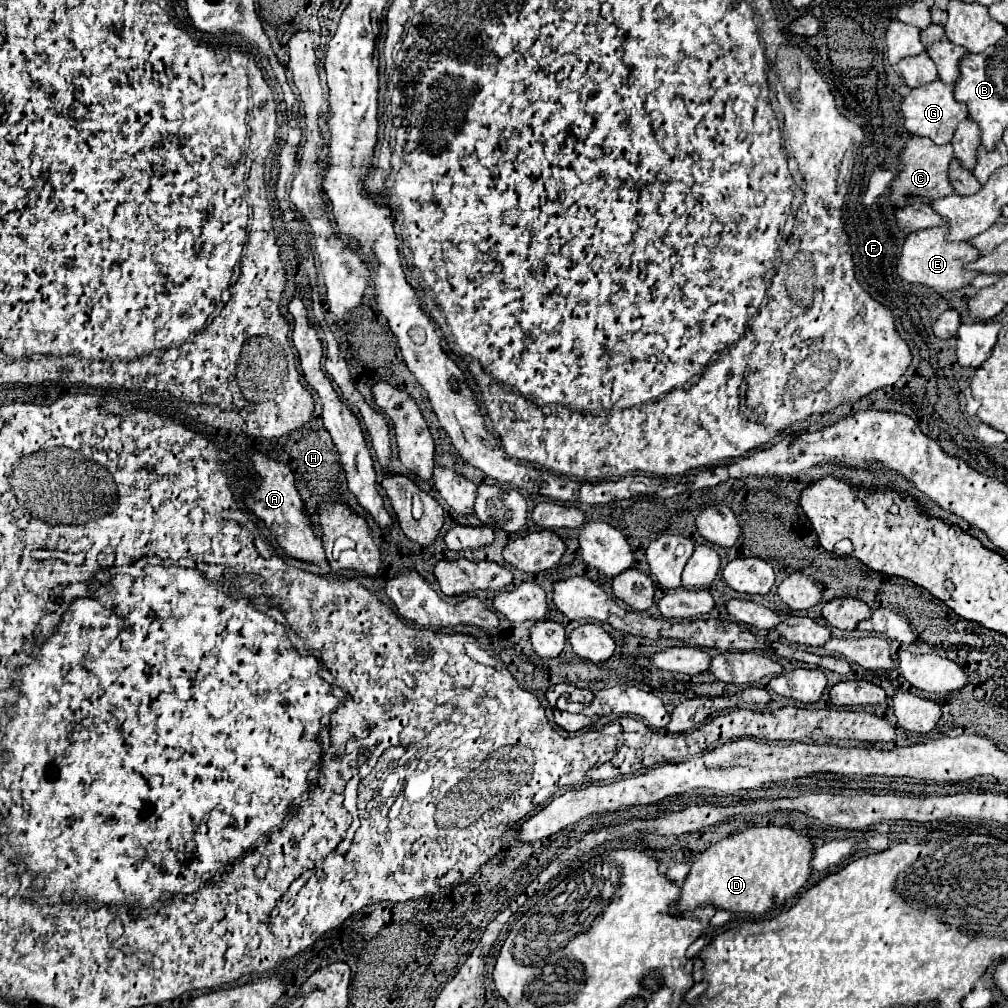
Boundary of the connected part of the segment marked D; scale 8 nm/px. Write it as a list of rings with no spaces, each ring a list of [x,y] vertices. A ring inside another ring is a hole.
[[[754,826],[728,836],[704,850],[692,864],[680,888],[676,914],[698,906],[714,906],[728,912],[748,912],[760,916],[796,896],[796,892],[806,884],[810,876],[812,850],[810,838],[780,826]]]

